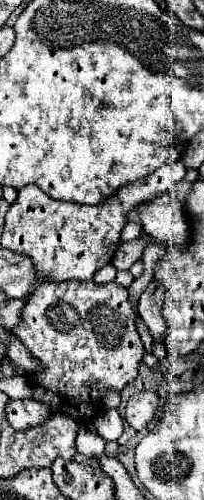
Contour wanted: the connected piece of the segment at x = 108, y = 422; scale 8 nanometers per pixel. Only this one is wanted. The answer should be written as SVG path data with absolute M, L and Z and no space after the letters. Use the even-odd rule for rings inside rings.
M116 409L100 411L100 415L96 415L96 419L94 419L94 427L96 427L98 435L104 437L106 441L116 441L124 431L124 423Z

